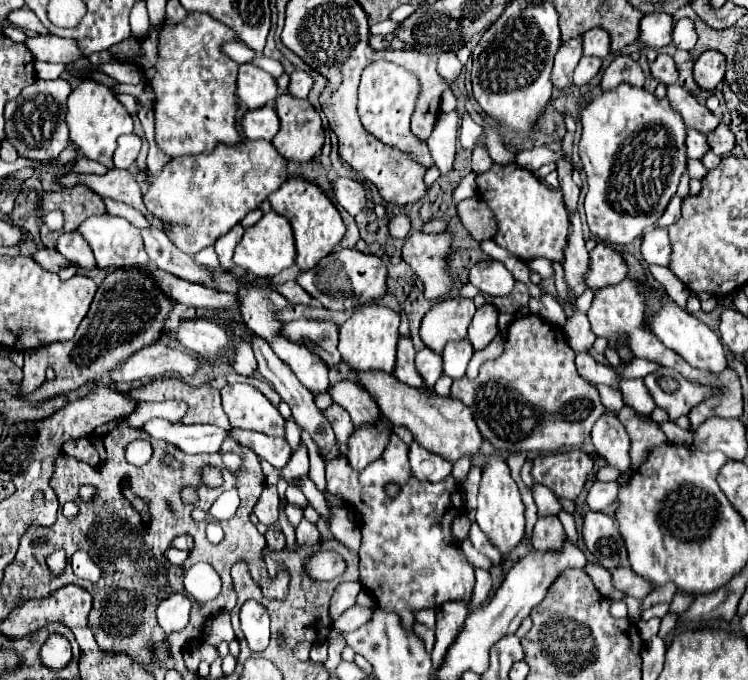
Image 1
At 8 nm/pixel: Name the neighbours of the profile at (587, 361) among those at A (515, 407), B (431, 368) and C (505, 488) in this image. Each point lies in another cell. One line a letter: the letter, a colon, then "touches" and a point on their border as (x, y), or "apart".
A: touches (580, 373)
B: apart
C: apart

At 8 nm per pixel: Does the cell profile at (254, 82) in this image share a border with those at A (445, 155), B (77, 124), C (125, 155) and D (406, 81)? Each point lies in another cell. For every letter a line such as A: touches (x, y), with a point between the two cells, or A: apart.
A: apart
B: apart
C: apart
D: apart

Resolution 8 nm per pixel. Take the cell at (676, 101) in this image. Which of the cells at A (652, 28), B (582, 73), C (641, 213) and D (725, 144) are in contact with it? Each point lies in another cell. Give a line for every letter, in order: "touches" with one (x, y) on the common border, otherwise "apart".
A: apart
B: apart
C: touches (676, 112)
D: touches (715, 129)

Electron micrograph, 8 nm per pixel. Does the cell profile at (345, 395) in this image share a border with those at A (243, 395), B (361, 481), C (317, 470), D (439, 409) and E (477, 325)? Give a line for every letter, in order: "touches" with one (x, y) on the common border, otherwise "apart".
A: apart
B: apart
C: apart
D: touches (372, 398)
E: apart

